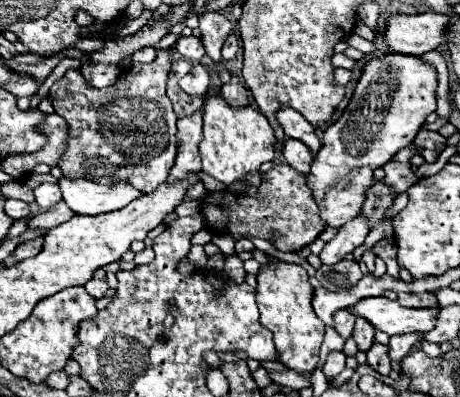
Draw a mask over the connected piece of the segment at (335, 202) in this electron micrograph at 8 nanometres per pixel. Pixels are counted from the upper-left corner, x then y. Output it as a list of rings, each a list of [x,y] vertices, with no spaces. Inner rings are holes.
[[[383,55],[373,57],[355,87],[355,95],[339,121],[323,135],[323,151],[313,161],[307,185],[327,227],[339,229],[351,221],[365,201],[365,191],[373,185],[373,171],[389,163],[397,151],[413,143],[429,113],[435,111],[437,73],[421,57]]]

